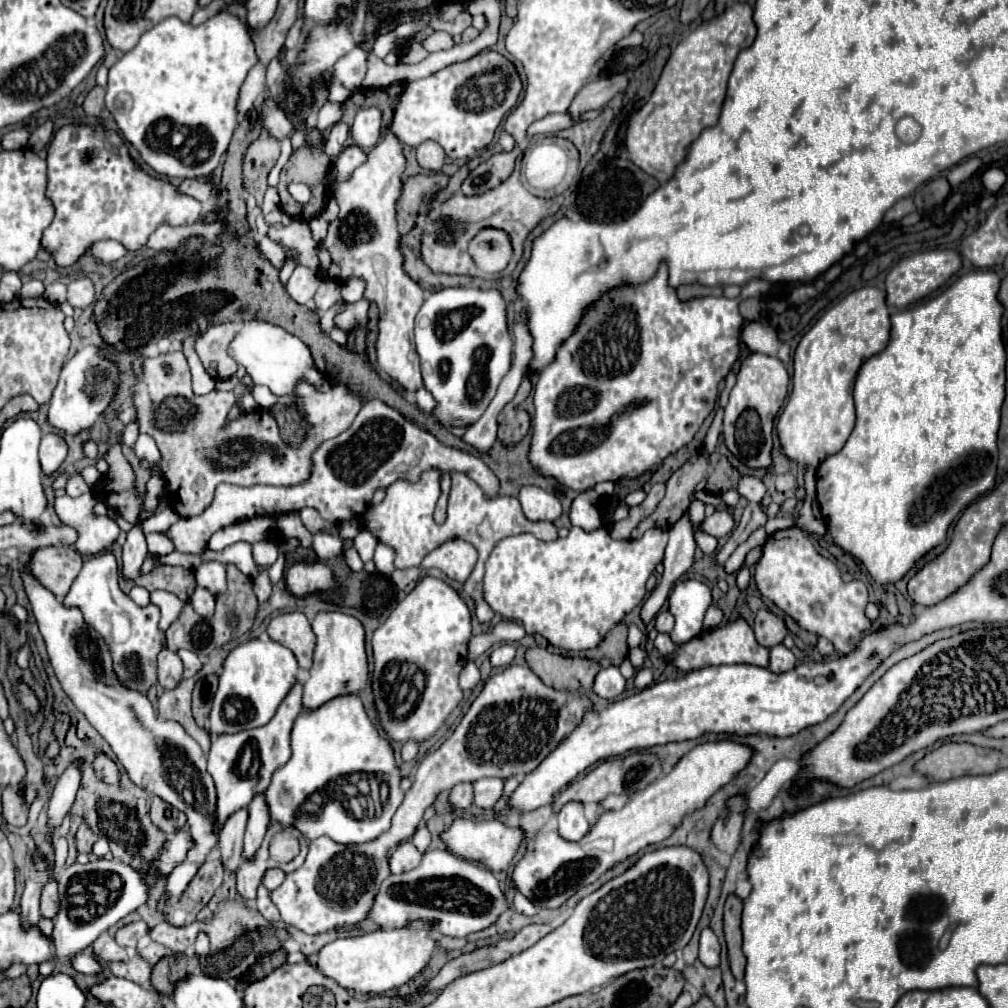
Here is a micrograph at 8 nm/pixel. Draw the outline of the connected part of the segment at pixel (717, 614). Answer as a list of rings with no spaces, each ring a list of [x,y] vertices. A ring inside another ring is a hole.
[[[711,605],[711,607],[707,609],[705,621],[703,621],[703,629],[713,629],[713,627],[717,627],[721,621],[723,621],[723,611],[721,611],[717,605]]]

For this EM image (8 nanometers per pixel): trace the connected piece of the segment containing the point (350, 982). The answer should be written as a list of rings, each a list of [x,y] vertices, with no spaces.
[[[411,923],[411,927],[393,931],[373,931],[361,937],[337,939],[325,945],[317,955],[317,967],[323,975],[335,979],[345,989],[359,989],[363,993],[383,993],[401,987],[413,979],[431,959],[437,943],[429,939],[425,923]]]

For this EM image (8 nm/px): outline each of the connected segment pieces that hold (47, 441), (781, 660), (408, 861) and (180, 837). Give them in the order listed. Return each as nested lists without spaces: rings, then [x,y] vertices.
[[[47,433],[41,439],[41,449],[39,449],[39,459],[41,459],[41,469],[43,473],[51,475],[61,467],[61,463],[67,457],[67,443],[61,435],[57,433]]]
[[[775,645],[769,649],[769,669],[779,673],[779,671],[789,671],[795,667],[795,655],[785,647],[785,645]]]
[[[405,841],[401,845],[397,845],[397,849],[393,851],[389,865],[393,873],[403,873],[403,871],[411,871],[421,863],[421,853],[415,849],[415,845],[411,841]]]
[[[177,831],[175,837],[171,841],[165,843],[163,851],[161,851],[161,857],[149,867],[149,873],[155,873],[155,867],[161,867],[161,871],[167,875],[173,871],[175,865],[179,865],[183,859],[185,859],[185,853],[187,849],[191,847],[191,839],[185,835],[185,831]]]

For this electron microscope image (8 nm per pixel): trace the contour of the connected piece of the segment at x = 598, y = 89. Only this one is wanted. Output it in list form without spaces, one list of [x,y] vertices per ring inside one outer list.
[[[617,73],[613,77],[601,77],[593,83],[587,83],[577,93],[577,97],[569,105],[567,113],[571,115],[573,121],[577,121],[581,117],[581,113],[585,113],[585,111],[603,109],[607,105],[607,101],[611,101],[625,87],[627,87],[627,75],[623,75],[623,73]]]

